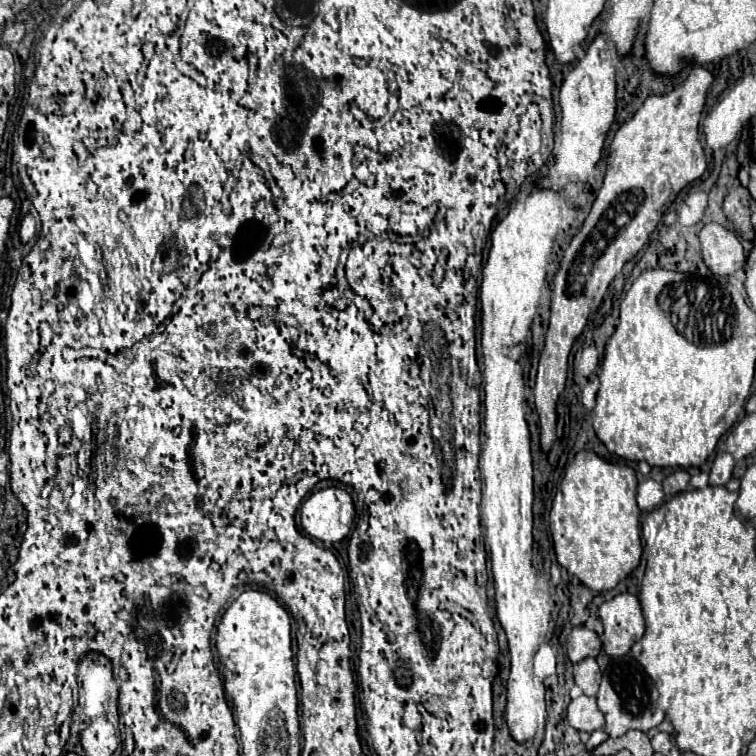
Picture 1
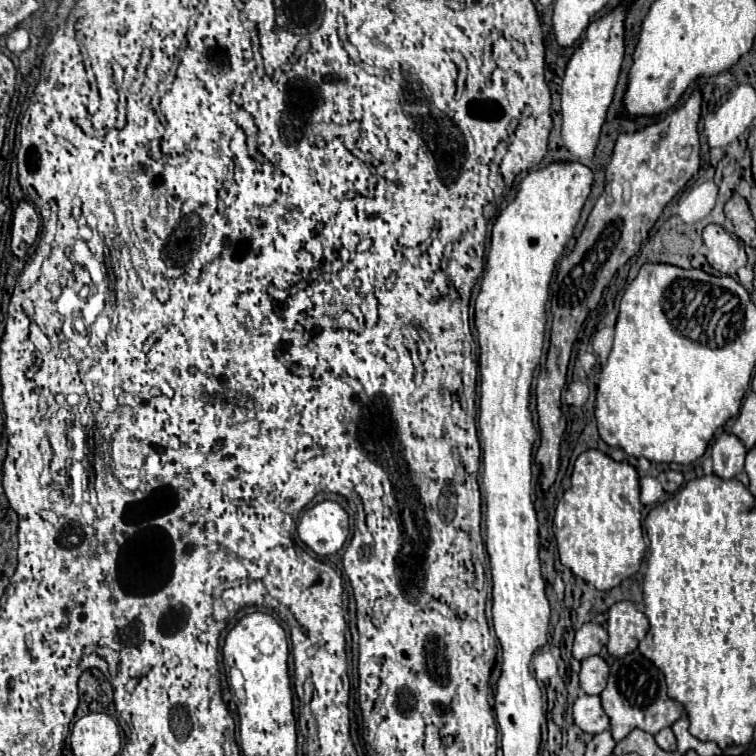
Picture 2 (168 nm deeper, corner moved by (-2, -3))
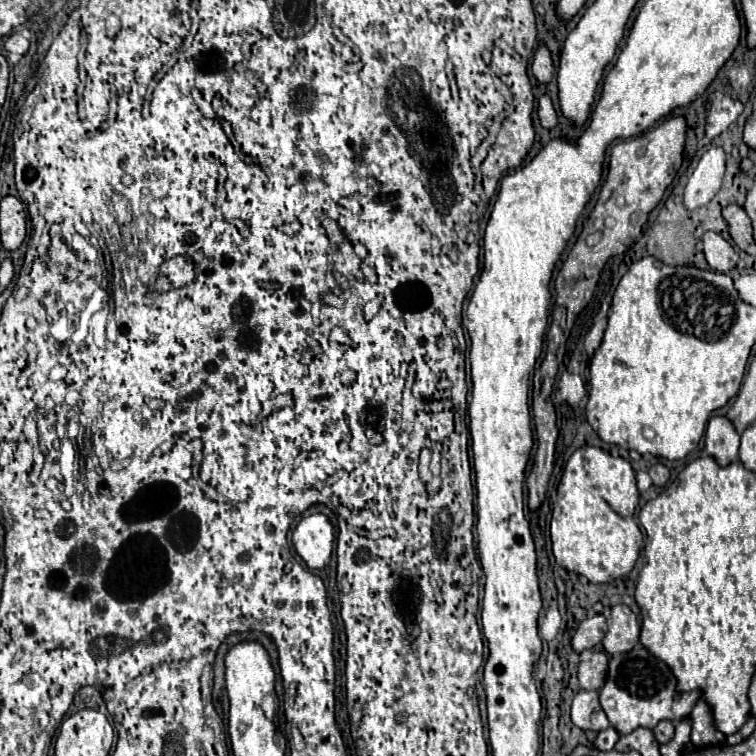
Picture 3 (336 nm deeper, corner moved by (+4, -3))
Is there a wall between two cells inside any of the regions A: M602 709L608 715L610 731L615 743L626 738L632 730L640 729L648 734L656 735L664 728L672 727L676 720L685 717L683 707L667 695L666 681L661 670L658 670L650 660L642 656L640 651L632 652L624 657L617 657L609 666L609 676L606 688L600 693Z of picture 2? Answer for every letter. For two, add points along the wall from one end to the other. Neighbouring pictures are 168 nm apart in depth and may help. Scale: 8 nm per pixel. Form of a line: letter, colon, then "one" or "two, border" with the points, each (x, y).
A: one

